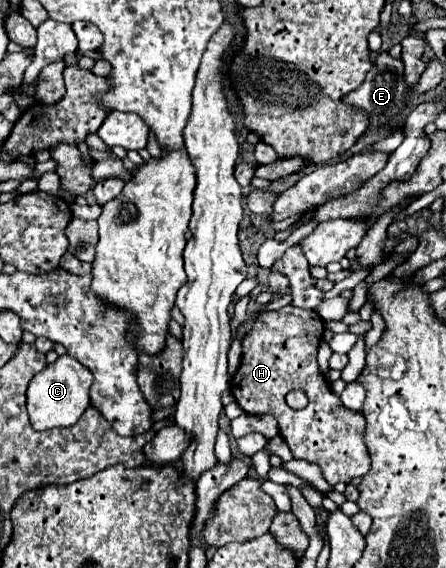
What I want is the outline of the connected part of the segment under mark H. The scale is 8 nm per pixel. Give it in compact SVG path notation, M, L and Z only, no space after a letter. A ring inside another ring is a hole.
M286 305L278 311L270 311L270 313L260 315L256 319L256 323L252 325L250 333L244 335L242 363L230 381L230 391L232 391L234 399L238 401L238 405L246 413L276 417L280 435L288 443L294 459L304 459L308 463L316 463L322 469L322 475L328 481L328 485L336 485L340 481L350 483L354 477L364 477L370 469L370 455L368 455L366 445L364 445L366 421L364 421L362 413L356 413L356 411L342 407L340 397L336 397L328 389L328 381L318 371L316 351L318 351L318 343L322 339L322 333L324 333L324 321L316 311L304 311L304 309ZM292 389L300 389L308 395L308 405L300 411L290 409L284 401L284 397Z

